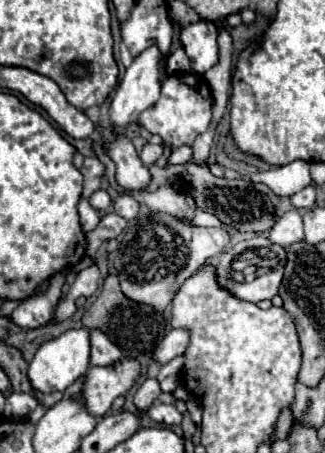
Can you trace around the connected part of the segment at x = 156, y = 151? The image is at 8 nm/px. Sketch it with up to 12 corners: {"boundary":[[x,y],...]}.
{"boundary":[[145,144],[141,160],[151,166],[163,154],[161,146]]}

